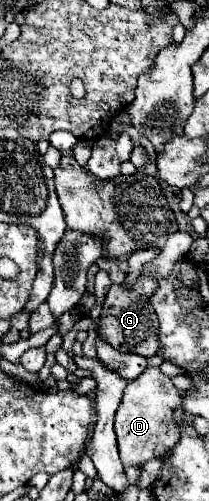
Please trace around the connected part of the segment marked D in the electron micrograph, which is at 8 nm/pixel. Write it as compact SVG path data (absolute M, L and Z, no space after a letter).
M147 367L135 381L127 383L115 415L117 447L123 467L141 467L153 457L165 455L177 445L179 427L173 423L173 409L181 405L181 393L159 367Z

